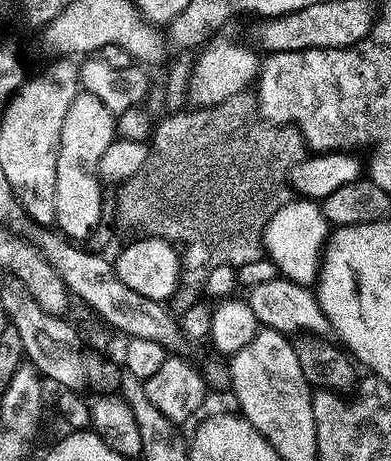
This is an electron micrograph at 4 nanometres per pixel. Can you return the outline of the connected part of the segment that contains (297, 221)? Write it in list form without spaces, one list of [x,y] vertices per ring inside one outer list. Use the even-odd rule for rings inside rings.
[[[293,200],[283,207],[266,228],[264,251],[279,268],[284,279],[308,288],[318,283],[319,270],[331,227],[324,218],[323,209],[314,201]]]

